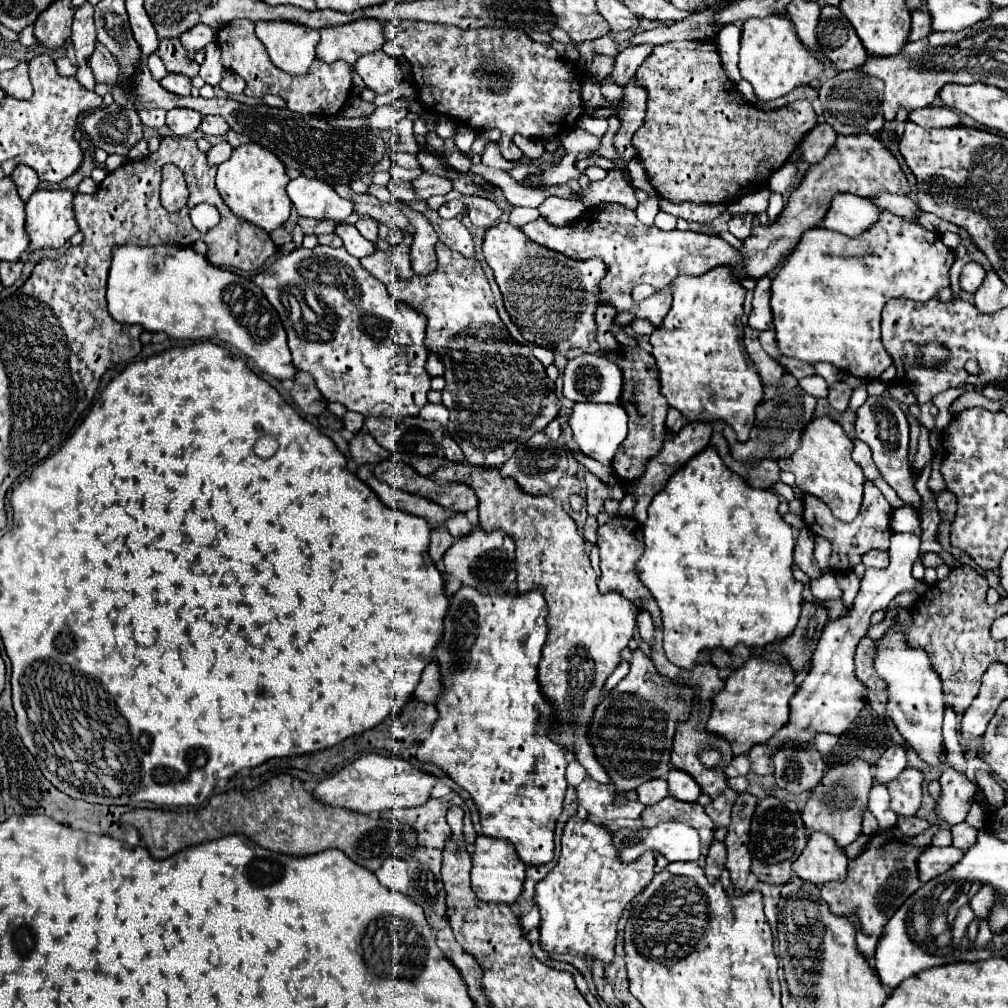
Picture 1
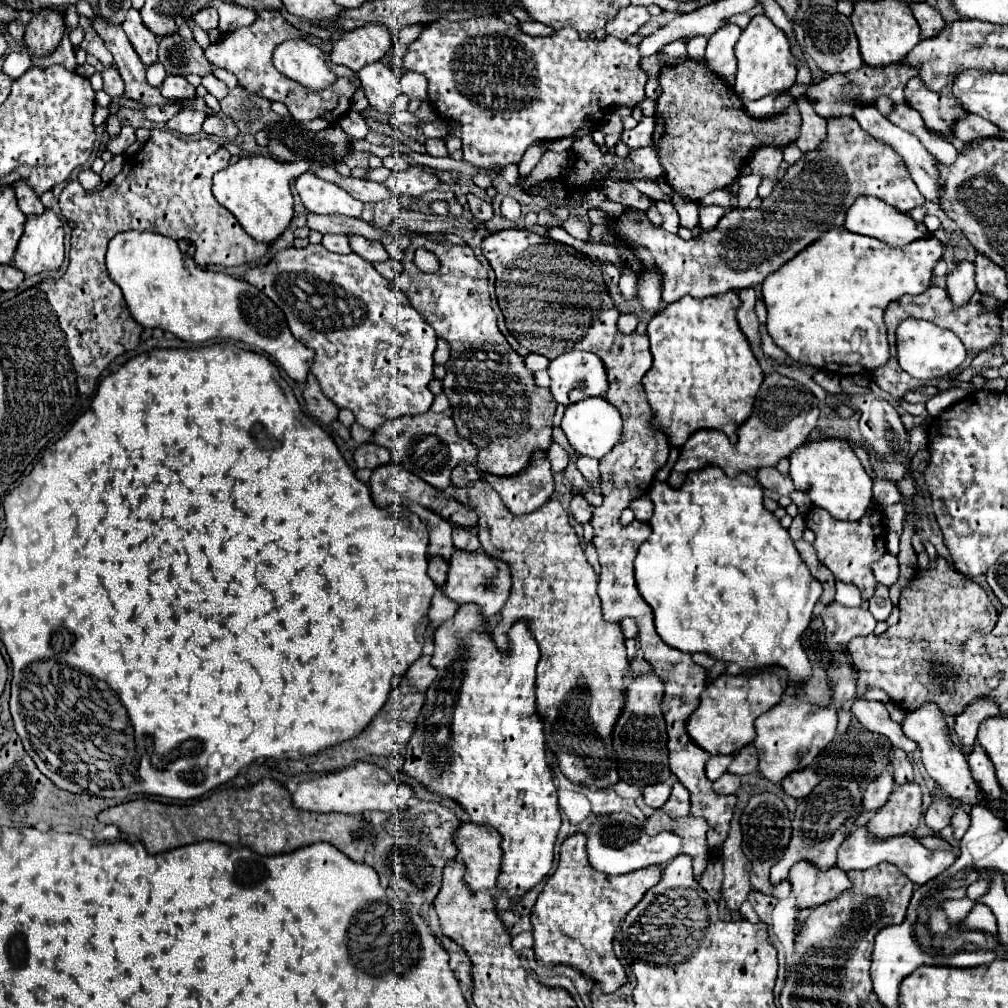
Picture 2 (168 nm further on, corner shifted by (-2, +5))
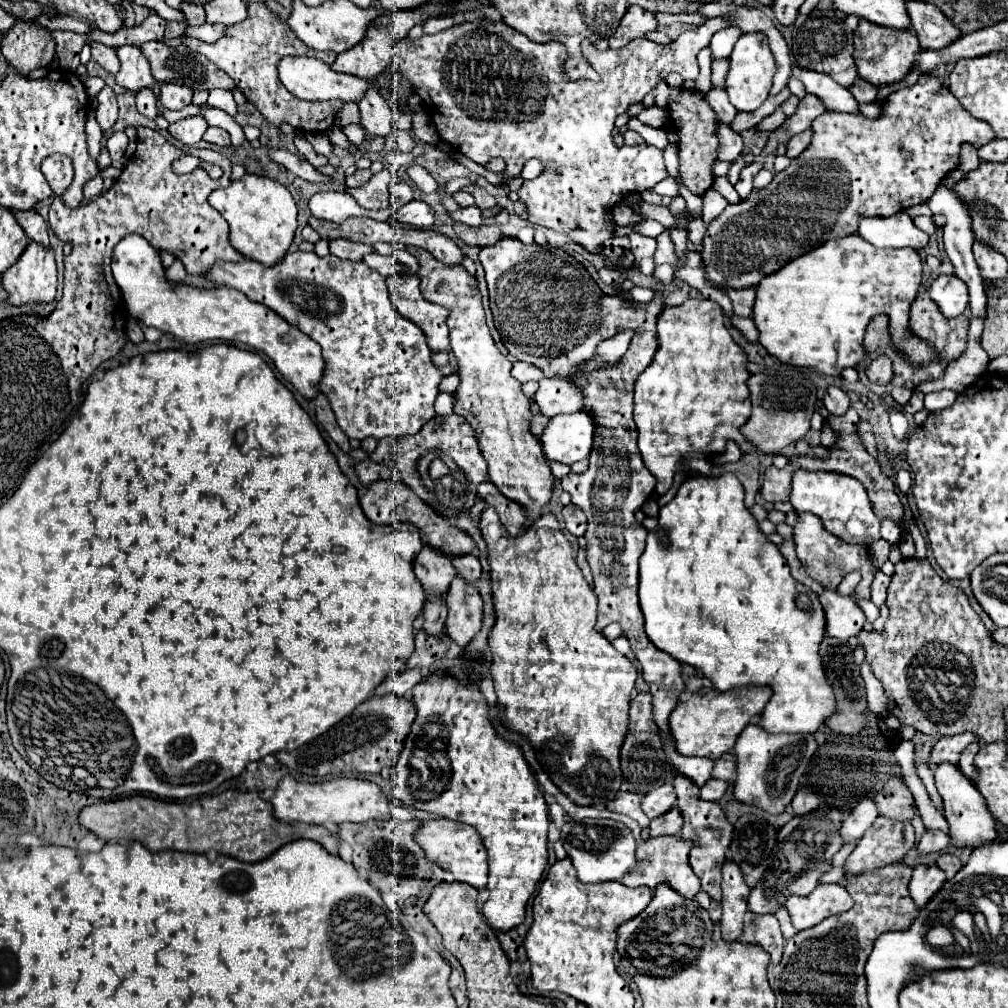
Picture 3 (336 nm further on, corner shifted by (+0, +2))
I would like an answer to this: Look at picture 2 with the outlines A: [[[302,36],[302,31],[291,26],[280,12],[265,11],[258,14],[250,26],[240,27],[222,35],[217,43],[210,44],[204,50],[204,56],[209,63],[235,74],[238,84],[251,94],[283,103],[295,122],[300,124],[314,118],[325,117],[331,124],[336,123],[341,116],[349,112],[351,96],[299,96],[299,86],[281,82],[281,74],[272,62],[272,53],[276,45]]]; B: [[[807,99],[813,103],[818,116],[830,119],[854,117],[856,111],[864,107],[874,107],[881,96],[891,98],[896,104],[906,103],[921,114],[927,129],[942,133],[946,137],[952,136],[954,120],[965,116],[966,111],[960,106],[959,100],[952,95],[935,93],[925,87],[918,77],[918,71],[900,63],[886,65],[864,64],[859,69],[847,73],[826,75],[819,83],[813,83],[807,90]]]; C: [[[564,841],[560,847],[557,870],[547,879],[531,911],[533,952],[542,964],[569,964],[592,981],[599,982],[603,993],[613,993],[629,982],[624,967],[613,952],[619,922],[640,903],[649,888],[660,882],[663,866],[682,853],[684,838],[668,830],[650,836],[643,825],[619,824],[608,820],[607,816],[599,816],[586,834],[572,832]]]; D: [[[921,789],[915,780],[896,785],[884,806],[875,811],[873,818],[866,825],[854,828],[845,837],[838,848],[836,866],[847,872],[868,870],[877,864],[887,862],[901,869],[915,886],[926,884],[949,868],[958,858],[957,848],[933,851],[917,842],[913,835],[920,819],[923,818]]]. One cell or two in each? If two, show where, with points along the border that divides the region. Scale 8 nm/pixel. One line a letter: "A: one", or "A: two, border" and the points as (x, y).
A: one
B: two, border (917, 76), (915, 75), (904, 86), (904, 100), (906, 102)
C: two, border (586, 834), (588, 861), (601, 871), (617, 874), (626, 873), (652, 863), (662, 866)
D: two, border (866, 825), (877, 836), (912, 834)

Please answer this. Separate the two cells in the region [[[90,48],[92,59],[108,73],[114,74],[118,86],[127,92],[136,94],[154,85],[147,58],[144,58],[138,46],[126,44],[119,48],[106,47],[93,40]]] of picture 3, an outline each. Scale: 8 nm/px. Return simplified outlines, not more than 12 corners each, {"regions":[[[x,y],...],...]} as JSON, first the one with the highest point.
{"regions":[[[95,40],[90,43],[94,61],[108,73],[117,74],[120,62],[116,48]],[[138,46],[116,48],[114,74],[127,92],[154,85],[147,58]]]}

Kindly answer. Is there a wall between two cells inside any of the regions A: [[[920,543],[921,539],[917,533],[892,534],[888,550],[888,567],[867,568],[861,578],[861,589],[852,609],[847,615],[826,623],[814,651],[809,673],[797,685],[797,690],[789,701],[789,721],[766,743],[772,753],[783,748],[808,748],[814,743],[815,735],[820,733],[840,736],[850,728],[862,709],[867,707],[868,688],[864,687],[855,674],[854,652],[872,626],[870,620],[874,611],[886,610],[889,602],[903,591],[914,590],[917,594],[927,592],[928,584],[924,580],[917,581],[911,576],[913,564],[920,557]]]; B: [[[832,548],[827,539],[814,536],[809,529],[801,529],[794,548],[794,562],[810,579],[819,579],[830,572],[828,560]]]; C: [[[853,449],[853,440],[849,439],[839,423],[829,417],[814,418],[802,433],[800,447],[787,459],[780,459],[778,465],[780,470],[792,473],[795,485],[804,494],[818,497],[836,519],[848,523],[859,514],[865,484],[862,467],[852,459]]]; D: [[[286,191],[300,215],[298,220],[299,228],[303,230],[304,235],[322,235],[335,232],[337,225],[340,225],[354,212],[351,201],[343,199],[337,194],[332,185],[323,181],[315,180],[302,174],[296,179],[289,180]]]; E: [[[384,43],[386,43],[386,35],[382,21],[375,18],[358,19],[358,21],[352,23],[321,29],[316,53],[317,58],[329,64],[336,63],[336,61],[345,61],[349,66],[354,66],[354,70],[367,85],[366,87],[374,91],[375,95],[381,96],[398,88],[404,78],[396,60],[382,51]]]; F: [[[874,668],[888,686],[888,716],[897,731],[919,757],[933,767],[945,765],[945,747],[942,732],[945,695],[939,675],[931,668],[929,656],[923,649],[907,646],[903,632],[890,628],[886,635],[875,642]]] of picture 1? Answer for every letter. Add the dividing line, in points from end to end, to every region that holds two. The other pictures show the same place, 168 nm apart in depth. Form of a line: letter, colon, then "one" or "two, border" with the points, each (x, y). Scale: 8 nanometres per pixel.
A: one
B: two, border (814, 536), (812, 554), (816, 563), (824, 572)
C: one
D: two, border (300, 217), (327, 218), (340, 223)
E: two, border (381, 50), (363, 54), (354, 65)
F: one

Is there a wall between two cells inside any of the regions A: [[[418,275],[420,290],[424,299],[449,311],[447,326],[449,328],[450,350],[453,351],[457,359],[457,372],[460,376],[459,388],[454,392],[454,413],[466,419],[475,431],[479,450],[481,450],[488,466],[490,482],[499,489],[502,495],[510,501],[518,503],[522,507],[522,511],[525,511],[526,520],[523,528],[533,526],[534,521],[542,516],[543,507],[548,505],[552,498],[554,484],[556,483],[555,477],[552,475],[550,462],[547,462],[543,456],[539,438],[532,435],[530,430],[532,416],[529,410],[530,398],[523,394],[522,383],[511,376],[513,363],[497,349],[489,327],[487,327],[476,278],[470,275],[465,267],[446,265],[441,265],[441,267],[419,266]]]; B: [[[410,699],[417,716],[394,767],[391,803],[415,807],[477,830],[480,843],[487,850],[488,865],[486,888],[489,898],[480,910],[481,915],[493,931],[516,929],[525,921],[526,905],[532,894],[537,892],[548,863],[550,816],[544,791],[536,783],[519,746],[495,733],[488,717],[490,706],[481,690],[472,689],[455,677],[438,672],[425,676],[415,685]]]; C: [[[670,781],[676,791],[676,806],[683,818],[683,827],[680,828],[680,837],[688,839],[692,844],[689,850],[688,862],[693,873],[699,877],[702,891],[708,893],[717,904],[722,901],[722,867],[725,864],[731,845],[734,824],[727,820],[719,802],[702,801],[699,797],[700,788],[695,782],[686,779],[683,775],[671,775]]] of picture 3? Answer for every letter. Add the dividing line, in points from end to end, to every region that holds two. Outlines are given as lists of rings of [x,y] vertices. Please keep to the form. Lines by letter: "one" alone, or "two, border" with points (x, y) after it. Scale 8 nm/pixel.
A: one
B: one
C: one

